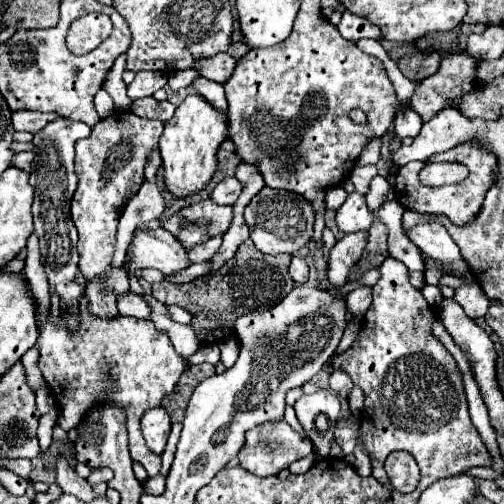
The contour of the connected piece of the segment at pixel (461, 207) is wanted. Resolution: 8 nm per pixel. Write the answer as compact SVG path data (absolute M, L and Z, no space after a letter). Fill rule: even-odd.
M468 141L468 143L460 143L456 147L452 147L450 151L444 153L436 153L434 161L448 161L448 163L462 163L468 167L468 177L456 185L446 185L446 187L424 187L418 181L418 173L424 167L422 161L410 161L404 167L398 169L396 173L396 183L394 183L394 195L396 199L412 211L418 213L444 213L454 225L466 225L468 221L472 221L484 201L486 191L492 187L492 183L496 181L496 171L498 171L498 159L492 151L488 151L482 143L476 141Z

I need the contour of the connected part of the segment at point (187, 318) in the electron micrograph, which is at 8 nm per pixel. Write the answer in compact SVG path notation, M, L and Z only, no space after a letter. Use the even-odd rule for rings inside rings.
M171 305L167 306L168 307L168 314L172 320L175 322L188 325L190 324L192 320L192 315L189 314L187 311L185 311L183 308L176 306L176 305Z

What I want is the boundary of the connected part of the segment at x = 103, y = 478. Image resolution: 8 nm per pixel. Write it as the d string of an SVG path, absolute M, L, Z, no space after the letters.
M100 467L100 469L94 469L94 471L90 473L88 483L92 483L92 485L96 485L96 483L108 483L112 477L114 477L114 475L112 475L112 471L110 471L110 469Z

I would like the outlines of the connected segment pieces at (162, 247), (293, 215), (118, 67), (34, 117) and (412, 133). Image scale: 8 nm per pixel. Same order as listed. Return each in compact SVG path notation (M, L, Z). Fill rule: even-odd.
M166 229L136 231L132 243L132 269L152 267L164 275L174 275L192 265L186 249Z
M264 187L246 207L244 219L246 219L246 225L250 227L250 237L254 245L268 255L280 255L280 253L292 255L302 245L306 245L312 237L312 225L314 225L312 205L304 201L304 197L288 193L288 191Z
M126 53L120 55L116 59L116 63L112 65L106 81L104 81L104 89L112 95L114 103L116 103L116 109L122 109L122 111L130 111L132 109L132 99L128 99L126 95L126 83L122 81L122 73L124 73L124 67L126 67Z
M16 111L12 115L12 125L16 131L30 131L38 133L40 129L46 127L46 123L52 123L60 119L56 113L38 113L38 111Z
M406 108L403 110L401 110L395 118L395 138L389 144L390 152L399 149L404 138L416 137L422 127L422 119L416 112L414 112L410 108Z

